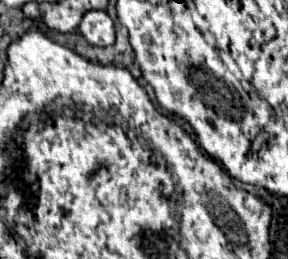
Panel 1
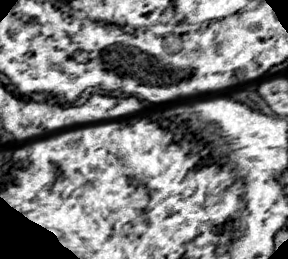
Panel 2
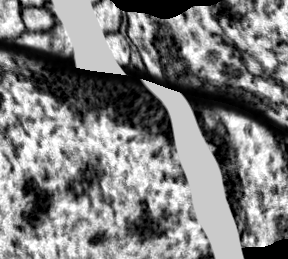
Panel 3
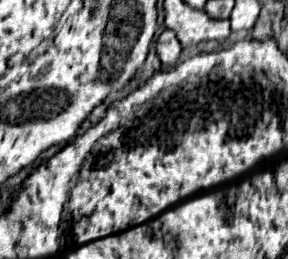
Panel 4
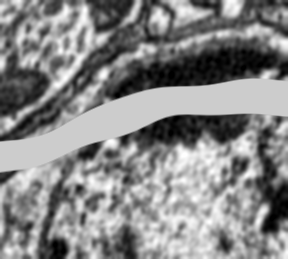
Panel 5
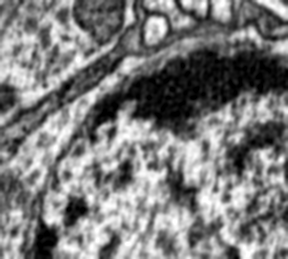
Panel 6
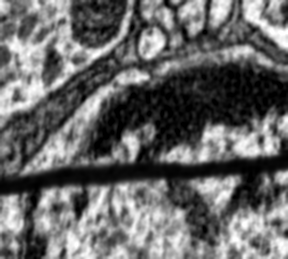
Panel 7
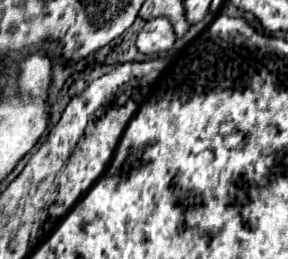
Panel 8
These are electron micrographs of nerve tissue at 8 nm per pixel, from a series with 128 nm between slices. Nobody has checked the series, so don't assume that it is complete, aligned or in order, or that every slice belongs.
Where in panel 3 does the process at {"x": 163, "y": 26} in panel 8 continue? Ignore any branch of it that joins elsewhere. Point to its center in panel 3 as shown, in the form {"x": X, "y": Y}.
{"x": 117, "y": 48}

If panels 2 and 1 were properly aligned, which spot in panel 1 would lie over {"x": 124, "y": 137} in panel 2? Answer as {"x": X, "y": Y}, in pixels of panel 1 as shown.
{"x": 138, "y": 157}

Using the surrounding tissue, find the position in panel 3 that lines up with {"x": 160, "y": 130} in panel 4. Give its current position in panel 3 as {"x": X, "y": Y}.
{"x": 119, "y": 108}

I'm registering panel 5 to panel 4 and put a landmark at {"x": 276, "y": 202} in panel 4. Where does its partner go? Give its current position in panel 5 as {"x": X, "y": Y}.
{"x": 282, "y": 231}

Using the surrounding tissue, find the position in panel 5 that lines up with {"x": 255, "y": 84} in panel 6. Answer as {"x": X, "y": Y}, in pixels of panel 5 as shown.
{"x": 254, "y": 69}

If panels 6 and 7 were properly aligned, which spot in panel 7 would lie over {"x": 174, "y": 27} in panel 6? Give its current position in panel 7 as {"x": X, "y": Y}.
{"x": 176, "y": 41}

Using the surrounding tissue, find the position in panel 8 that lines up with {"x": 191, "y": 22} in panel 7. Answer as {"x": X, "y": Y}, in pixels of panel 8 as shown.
{"x": 199, "y": 15}

